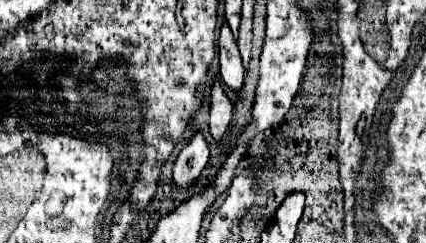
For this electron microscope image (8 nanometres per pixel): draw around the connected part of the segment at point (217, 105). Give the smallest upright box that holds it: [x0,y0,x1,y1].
[209,78,233,144]

